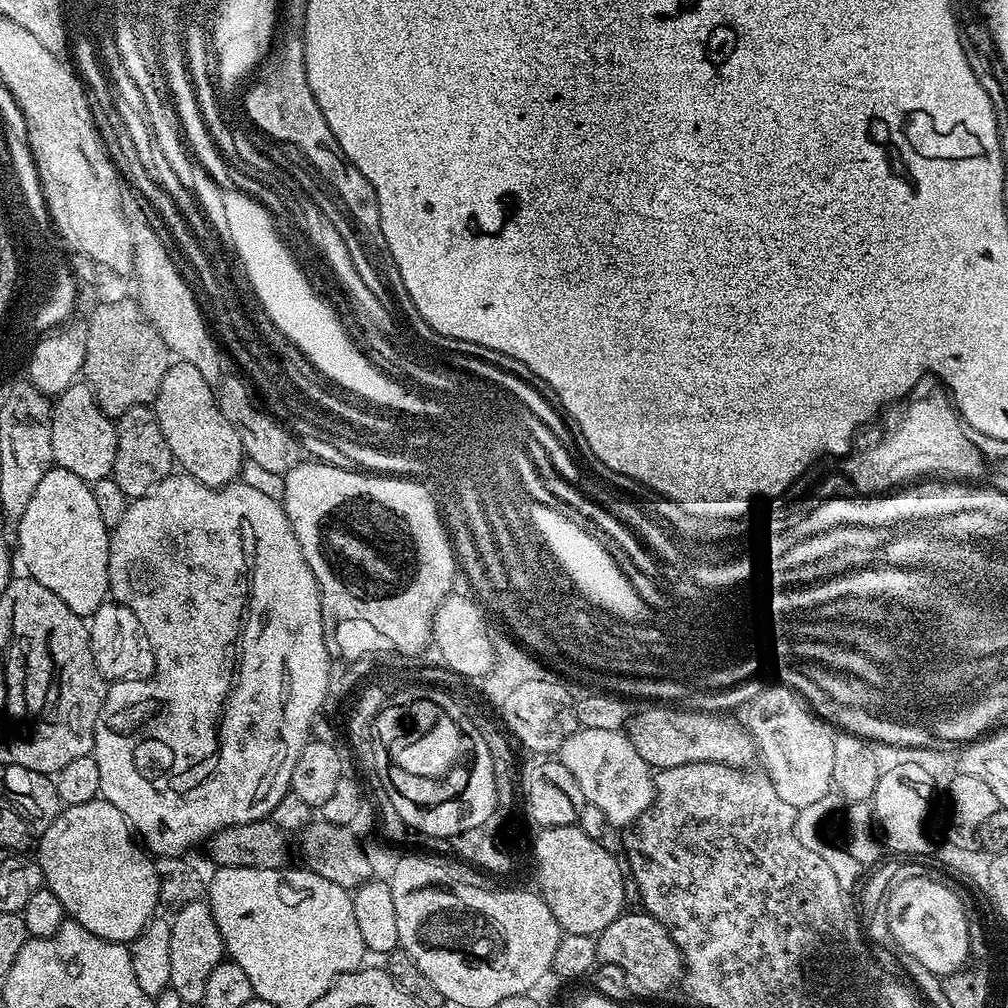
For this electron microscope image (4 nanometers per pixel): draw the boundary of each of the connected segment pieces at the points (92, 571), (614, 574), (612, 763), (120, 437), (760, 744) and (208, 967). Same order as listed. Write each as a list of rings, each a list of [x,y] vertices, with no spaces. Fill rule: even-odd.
[[[53,467],[38,482],[38,490],[34,490],[34,498],[30,498],[26,506],[26,514],[15,525],[16,540],[20,543],[20,556],[24,559],[27,575],[42,582],[46,590],[58,594],[66,606],[74,614],[85,618],[91,617],[94,610],[103,604],[109,595],[108,590],[108,538],[110,530],[102,522],[102,514],[98,514],[98,505],[94,502],[94,494],[89,481],[78,478],[78,474],[70,474],[70,470]]]
[[[546,502],[542,508],[536,508],[532,516],[536,516],[536,528],[540,528],[544,536],[548,536],[548,544],[556,548],[560,564],[564,564],[566,571],[572,572],[572,582],[576,580],[576,584],[580,584],[580,588],[584,588],[588,596],[596,596],[600,604],[612,604],[612,612],[620,612],[620,616],[628,616],[628,620],[640,620],[640,616],[644,616],[644,609],[650,606],[649,601],[640,597],[639,590],[628,581],[627,574],[616,565],[615,558],[604,549],[605,541],[593,535],[579,519],[573,518],[559,507],[556,507],[557,509],[554,507],[556,506]],[[556,536],[560,536],[560,544],[556,544]]]
[[[580,728],[576,733],[571,733],[562,742],[558,758],[574,774],[574,782],[578,782],[580,792],[589,805],[593,804],[610,823],[616,828],[627,829],[635,824],[637,818],[645,812],[653,800],[656,799],[656,782],[653,769],[650,767],[644,755],[636,749],[636,745],[623,731],[596,730]]]
[[[139,404],[126,410],[115,421],[115,425],[116,457],[110,478],[118,482],[118,486],[122,486],[122,490],[128,497],[144,496],[174,472],[172,451],[170,446],[166,446],[162,426],[158,426],[155,411],[146,404]]]
[[[779,682],[766,685],[761,692],[753,694],[748,709],[745,710],[744,716],[742,715],[742,723],[756,741],[759,759],[764,759],[763,771],[774,782],[774,790],[778,790],[784,801],[790,802],[790,806],[799,810],[824,793],[828,775],[831,775],[832,737],[835,731],[832,724],[812,711],[799,693]]]
[[[203,899],[175,909],[170,927],[170,986],[186,1006],[199,1005],[206,994],[210,972],[225,959],[224,939],[212,917],[212,909]]]

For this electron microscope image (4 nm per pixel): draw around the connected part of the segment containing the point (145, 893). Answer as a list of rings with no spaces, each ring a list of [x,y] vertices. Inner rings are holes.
[[[103,798],[69,804],[39,837],[39,844],[38,863],[44,874],[44,884],[58,898],[58,902],[62,902],[65,913],[75,923],[90,930],[90,934],[98,934],[98,938],[115,944],[128,944],[137,940],[144,927],[152,923],[157,915],[156,908],[161,907],[156,860],[134,839],[128,820],[118,806]]]

